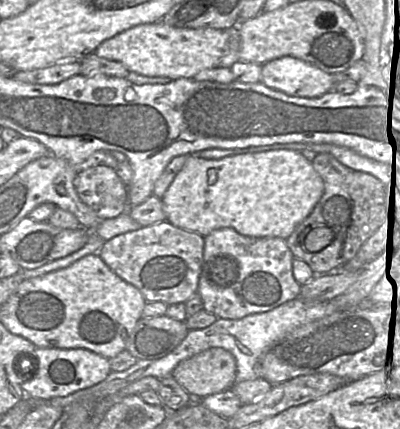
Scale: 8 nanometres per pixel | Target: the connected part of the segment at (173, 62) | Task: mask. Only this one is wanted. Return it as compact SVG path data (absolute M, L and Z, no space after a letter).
M160 20L127 29L103 41L94 53L98 57L122 63L130 72L174 80L193 78L202 70L215 68L225 54L239 53L240 47L241 39L236 28L178 28Z

